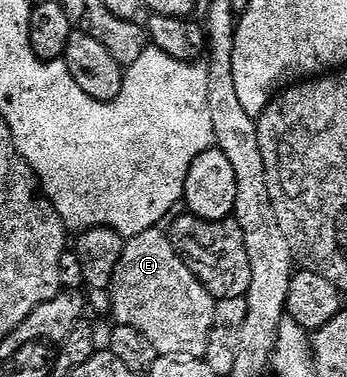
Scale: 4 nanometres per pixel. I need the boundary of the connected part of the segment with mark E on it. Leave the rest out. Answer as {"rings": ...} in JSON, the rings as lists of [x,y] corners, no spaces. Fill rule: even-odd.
{"rings":[[[163,228],[142,231],[142,235],[125,240],[122,259],[118,259],[118,267],[112,276],[110,292],[111,316],[115,324],[142,331],[142,335],[154,343],[157,354],[203,358],[214,327],[217,300],[210,296],[190,267],[186,267]]]}

